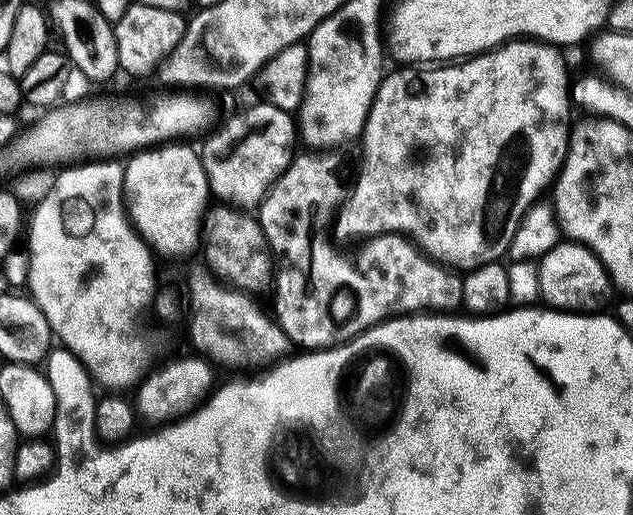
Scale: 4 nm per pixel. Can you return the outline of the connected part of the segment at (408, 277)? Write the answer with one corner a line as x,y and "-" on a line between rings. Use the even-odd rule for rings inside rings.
311,150
306,154
308,156
296,155
292,159
288,168
272,182
271,189
257,206
257,219
267,239
266,247
274,253
279,264
291,264
291,269
295,268
295,272
299,272
299,284
303,284
303,292
307,292
307,296
303,296
303,304
311,304
311,308
273,308
273,316
279,329
291,339
292,345
299,347
300,344
300,349
303,350
334,348
336,344
345,344
361,335
366,328
393,316
454,313
463,302
463,276
432,260
402,234
389,232
370,237
366,241
367,252
371,255
368,264
352,264
350,268
327,268
331,260
326,260
320,250
326,249
329,243
323,236
315,240
315,219
320,216
327,222
334,221
345,188
343,190
339,185
339,160
334,151
327,150
320,154
-
319,264
323,266
323,276
327,276
331,284
327,284
327,280
323,280
323,284
319,284
319,280
311,280
311,284
307,284
307,272
311,272

